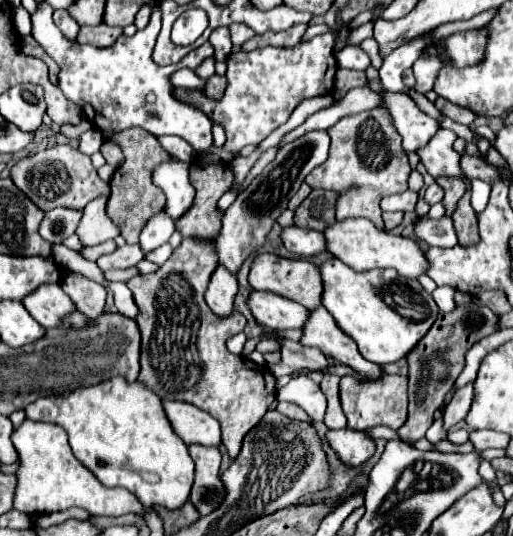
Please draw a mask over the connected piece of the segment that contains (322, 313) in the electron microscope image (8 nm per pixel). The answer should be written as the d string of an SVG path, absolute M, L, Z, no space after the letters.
M319 306L311 312L311 318L307 326L303 326L303 338L301 344L305 346L317 346L327 358L333 358L349 368L353 368L365 382L375 382L385 376L383 368L365 360L353 338L349 338L333 320L333 316Z

